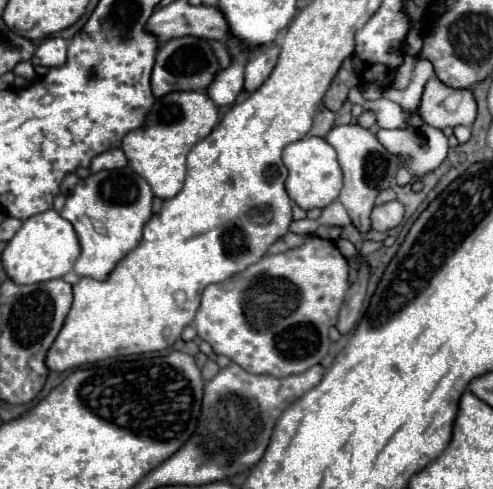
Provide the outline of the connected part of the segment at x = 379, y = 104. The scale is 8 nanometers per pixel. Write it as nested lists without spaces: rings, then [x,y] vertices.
[[[379,98],[375,102],[363,102],[365,108],[373,108],[377,112],[379,128],[407,128],[407,122],[413,114],[401,110],[395,102]]]

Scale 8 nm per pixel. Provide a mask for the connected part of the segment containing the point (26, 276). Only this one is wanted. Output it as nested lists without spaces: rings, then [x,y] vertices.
[[[47,210],[23,222],[21,230],[11,238],[11,242],[3,250],[1,260],[7,276],[15,284],[37,284],[63,278],[67,272],[71,272],[75,260],[79,258],[79,252],[81,248],[73,226],[55,210]]]

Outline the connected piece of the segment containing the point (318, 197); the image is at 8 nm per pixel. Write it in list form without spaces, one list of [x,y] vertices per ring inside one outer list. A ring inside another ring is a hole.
[[[305,136],[283,150],[283,164],[289,170],[285,190],[289,198],[303,210],[325,208],[333,200],[337,200],[341,192],[341,168],[337,162],[335,150],[325,142],[325,138]]]

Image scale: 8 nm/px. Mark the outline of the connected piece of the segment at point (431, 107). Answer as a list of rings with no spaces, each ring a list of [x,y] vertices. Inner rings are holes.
[[[435,76],[425,84],[421,104],[417,110],[417,116],[433,126],[433,128],[445,128],[445,126],[471,126],[477,114],[477,104],[473,100],[471,90],[455,90],[445,84],[441,84]]]

